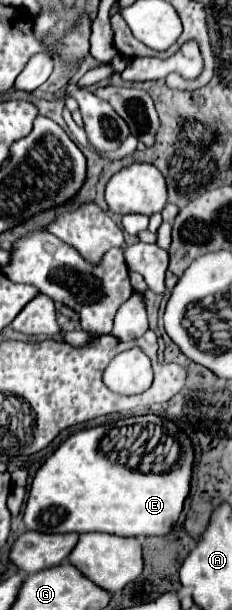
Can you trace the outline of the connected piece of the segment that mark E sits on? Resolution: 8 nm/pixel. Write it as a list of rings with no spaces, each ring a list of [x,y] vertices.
[[[97,426],[73,433],[35,473],[29,489],[29,497],[23,511],[23,523],[29,531],[39,533],[89,533],[101,531],[121,537],[147,537],[147,535],[167,535],[179,519],[185,497],[189,495],[191,467],[193,467],[193,445],[187,435],[177,433],[179,441],[179,461],[169,473],[139,473],[131,471],[121,463],[109,461],[103,453],[97,451],[97,443],[105,435],[105,427]]]

